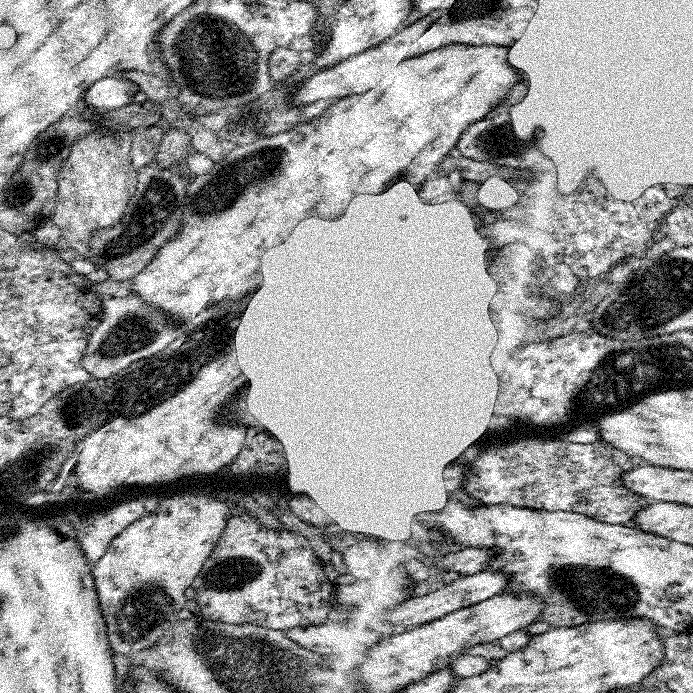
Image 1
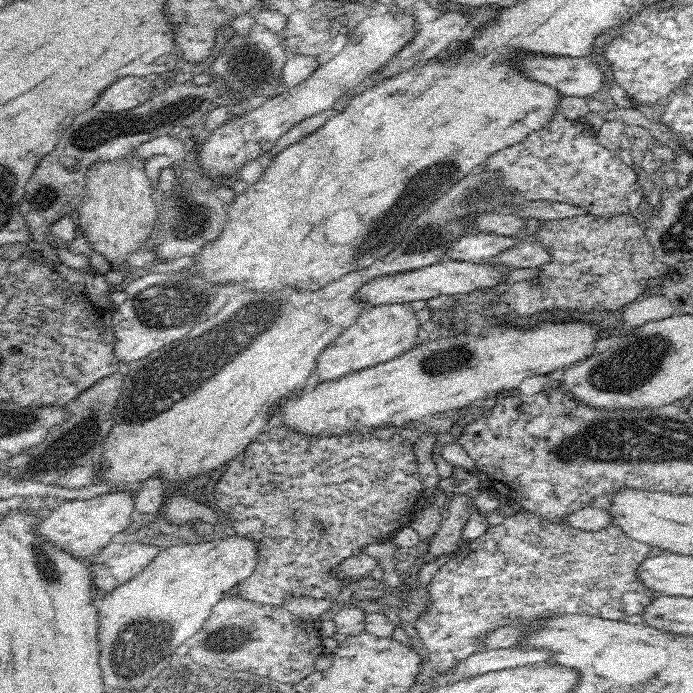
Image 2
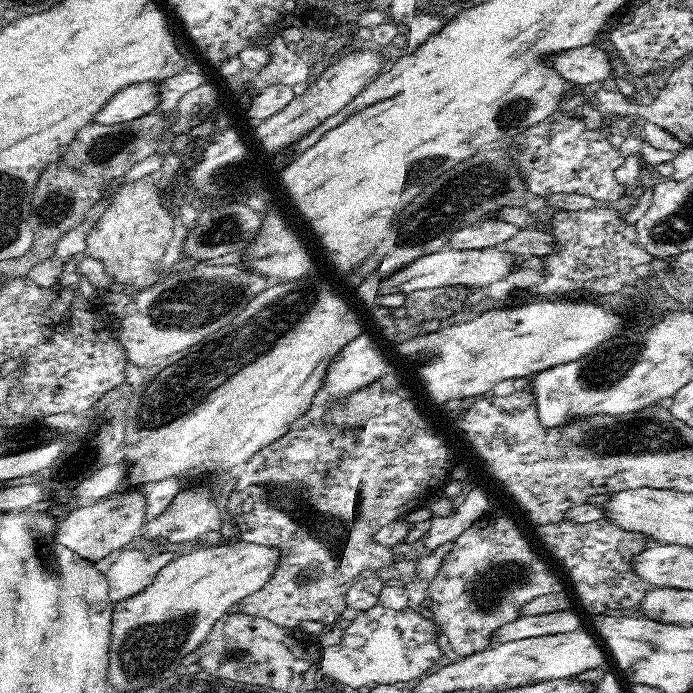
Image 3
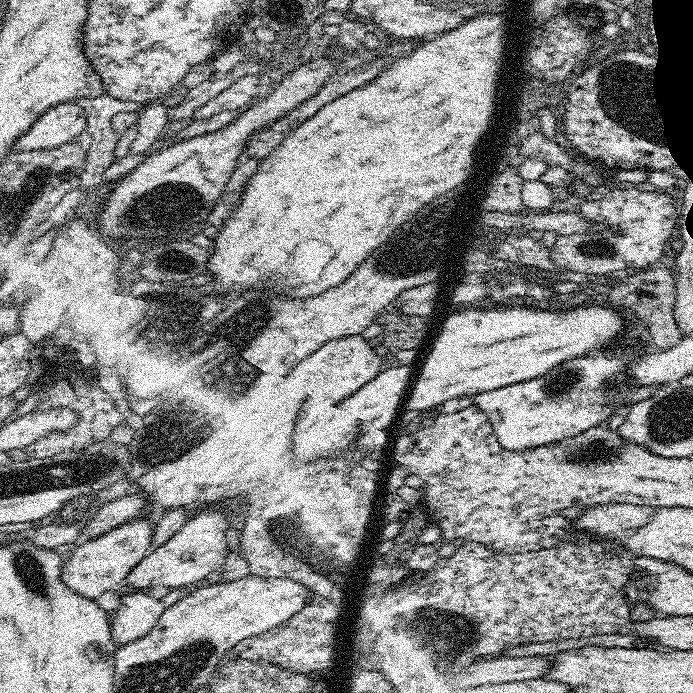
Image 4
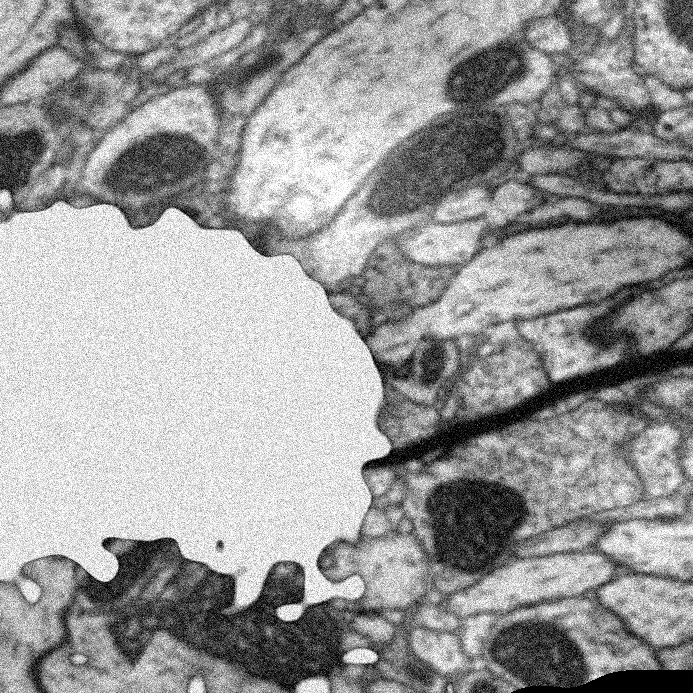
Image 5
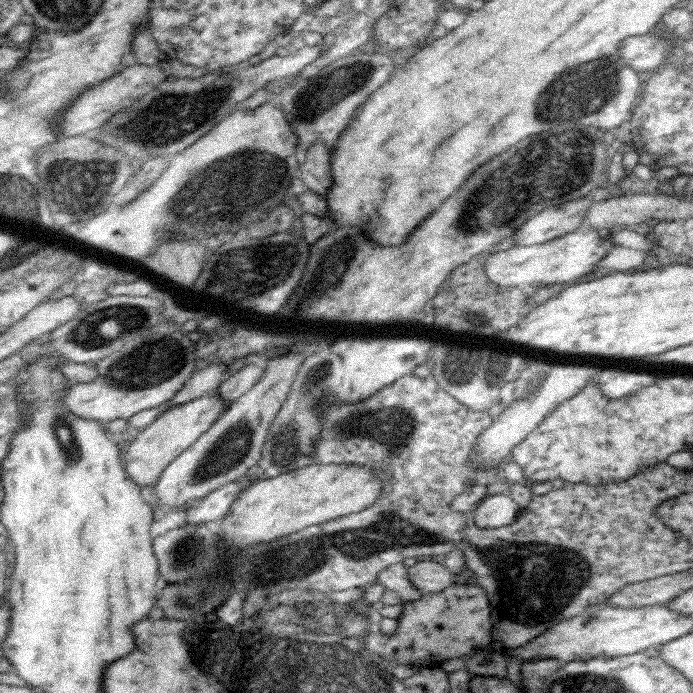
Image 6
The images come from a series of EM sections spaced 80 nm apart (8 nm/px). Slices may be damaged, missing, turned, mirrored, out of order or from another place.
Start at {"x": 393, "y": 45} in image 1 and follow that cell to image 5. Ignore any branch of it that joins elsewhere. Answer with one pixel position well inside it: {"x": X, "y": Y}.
{"x": 552, "y": 34}

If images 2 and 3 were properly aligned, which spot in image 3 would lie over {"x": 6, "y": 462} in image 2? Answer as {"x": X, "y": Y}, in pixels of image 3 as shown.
{"x": 9, "y": 476}

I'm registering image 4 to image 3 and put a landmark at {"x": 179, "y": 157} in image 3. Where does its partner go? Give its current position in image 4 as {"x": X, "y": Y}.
{"x": 113, "y": 182}

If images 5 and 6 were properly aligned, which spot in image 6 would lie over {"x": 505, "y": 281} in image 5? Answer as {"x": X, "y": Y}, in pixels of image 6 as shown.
{"x": 555, "y": 336}

